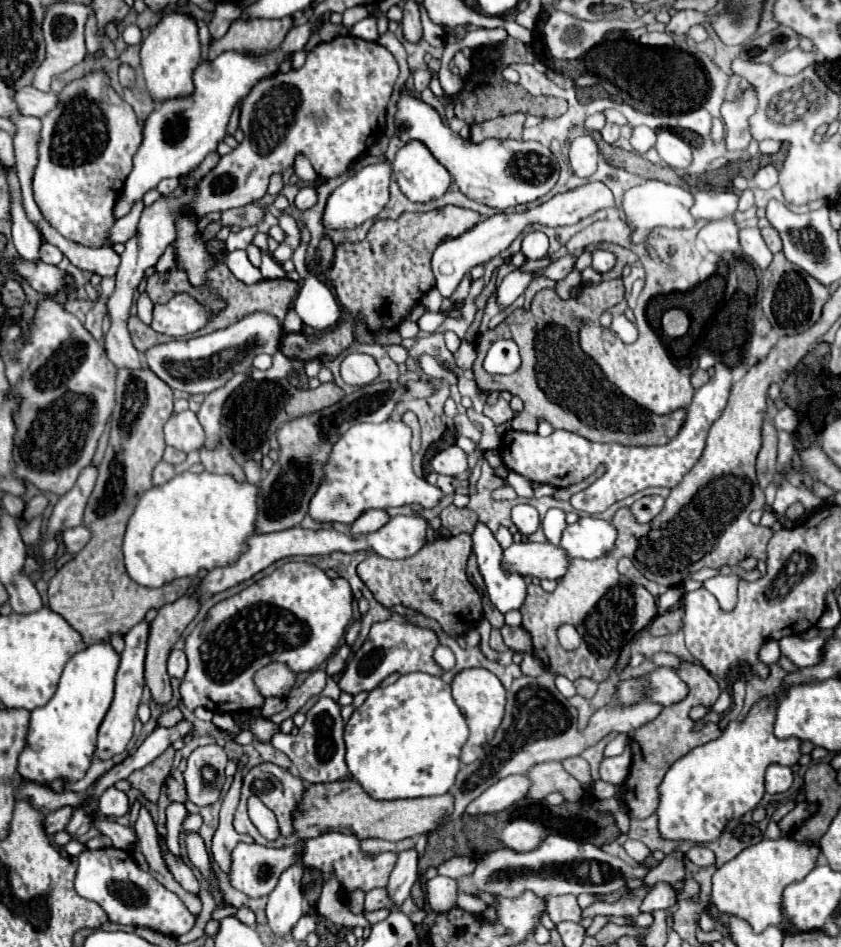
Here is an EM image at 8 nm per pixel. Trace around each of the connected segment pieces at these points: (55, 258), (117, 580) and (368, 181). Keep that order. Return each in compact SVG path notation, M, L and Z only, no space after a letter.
M42 243L42 251L40 251L40 259L44 263L50 263L50 265L58 265L62 261L62 253L58 251L58 247L50 245L50 243Z
M118 369L110 441L102 465L98 467L98 479L90 495L90 503L84 511L84 525L92 531L92 539L80 553L74 555L72 561L58 569L48 585L50 609L60 613L76 631L80 631L86 645L108 643L114 633L126 635L146 617L148 609L160 609L174 603L184 597L192 585L192 579L186 579L186 583L184 579L176 579L160 589L142 589L126 575L122 559L126 523L138 503L138 497L152 487L152 469L162 461L166 447L162 427L170 419L172 409L174 391L168 383L154 375L152 369Z
M380 161L380 163L360 169L356 175L352 175L348 181L344 181L328 197L326 211L324 211L324 225L328 229L352 229L352 227L360 225L362 221L376 217L382 211L382 207L388 203L390 175L392 175L392 165L388 161Z

